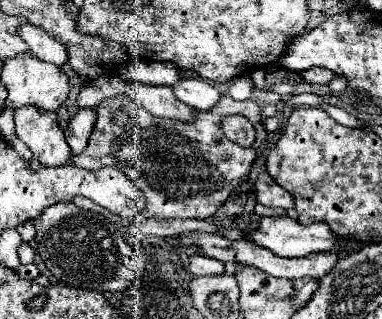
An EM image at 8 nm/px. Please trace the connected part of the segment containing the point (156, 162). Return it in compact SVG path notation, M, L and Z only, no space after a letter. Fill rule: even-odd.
M112 96L94 110L98 118L88 146L80 156L72 158L72 164L86 170L104 166L120 168L120 172L124 172L146 196L146 208L140 218L212 218L232 190L248 176L256 150L266 142L260 106L254 100L236 102L222 96L212 110L196 110L194 120L190 122L156 118L124 96ZM118 108L126 108L130 114L130 122L126 126L112 124L112 110ZM224 114L246 114L246 118L252 120L256 126L256 142L252 148L242 148L224 136L220 128Z

